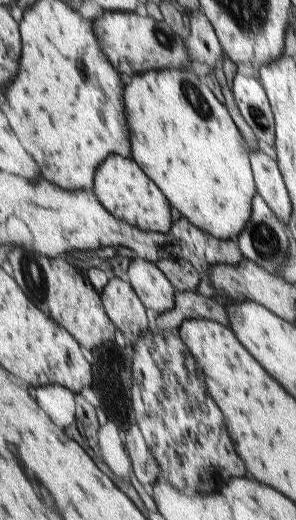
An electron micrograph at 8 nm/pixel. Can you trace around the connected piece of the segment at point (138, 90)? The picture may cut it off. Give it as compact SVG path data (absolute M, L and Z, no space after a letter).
M166 69L153 71L126 79L126 119L129 121L132 159L157 185L171 205L183 216L217 239L236 239L253 215L253 198L257 193L255 175L251 167L252 147L246 137L237 131L233 117L227 113L213 91L203 83L195 71Z

